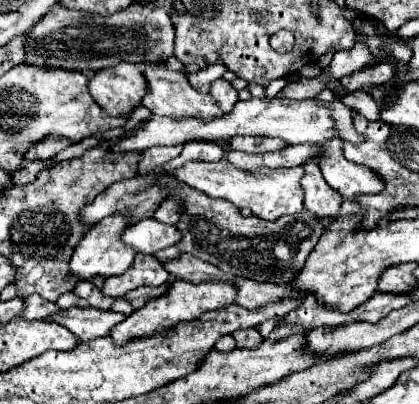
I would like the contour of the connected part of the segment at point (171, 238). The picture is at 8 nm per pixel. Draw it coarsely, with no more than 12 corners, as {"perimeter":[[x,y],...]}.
{"perimeter":[[155,218],[131,224],[125,244],[145,254],[175,246],[177,226]]}

